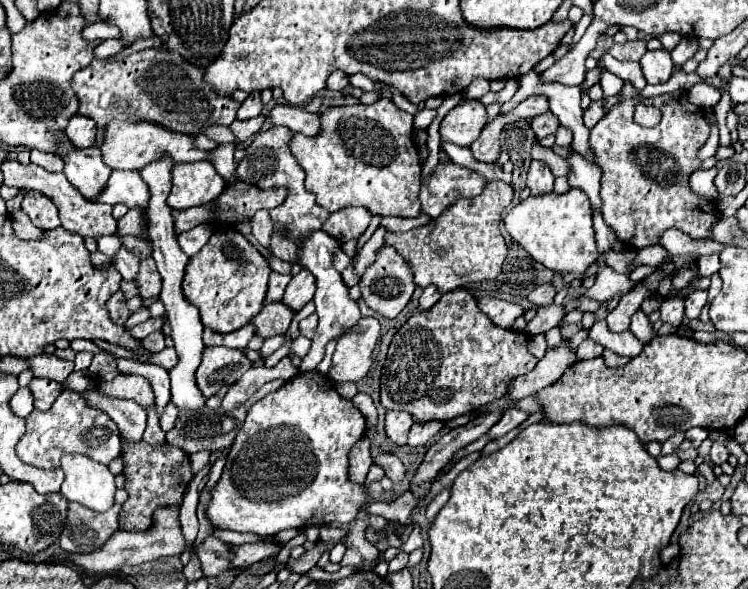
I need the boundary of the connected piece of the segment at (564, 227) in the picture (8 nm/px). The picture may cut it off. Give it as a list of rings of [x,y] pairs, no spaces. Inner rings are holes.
[[[571,188],[565,194],[549,192],[529,196],[511,208],[503,222],[511,238],[521,244],[531,254],[531,258],[535,258],[535,262],[547,266],[553,272],[583,274],[597,260],[593,212],[587,194],[579,188]]]

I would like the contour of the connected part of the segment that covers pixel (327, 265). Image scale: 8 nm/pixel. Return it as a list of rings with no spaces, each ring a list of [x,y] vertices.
[[[317,230],[313,232],[311,238],[307,238],[305,242],[301,242],[301,250],[299,250],[299,264],[305,266],[307,270],[313,272],[315,280],[317,280],[317,292],[315,292],[315,306],[317,306],[317,316],[319,316],[319,326],[317,326],[317,334],[313,338],[311,344],[311,352],[303,358],[299,372],[311,372],[315,370],[315,366],[321,362],[323,358],[323,348],[329,340],[339,338],[345,330],[349,330],[349,326],[353,326],[357,322],[357,318],[361,316],[359,306],[355,300],[349,298],[349,288],[345,286],[341,274],[333,268],[333,254],[343,246],[343,242],[339,238],[331,238],[327,232]]]

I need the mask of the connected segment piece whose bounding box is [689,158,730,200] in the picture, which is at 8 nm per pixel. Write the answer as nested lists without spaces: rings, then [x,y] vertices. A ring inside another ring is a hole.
[[[730,158],[720,160],[717,165],[711,169],[699,169],[695,171],[689,179],[689,186],[691,186],[691,190],[693,190],[697,196],[701,196],[701,198],[717,200],[717,190],[715,190],[714,178],[719,169],[729,161]]]

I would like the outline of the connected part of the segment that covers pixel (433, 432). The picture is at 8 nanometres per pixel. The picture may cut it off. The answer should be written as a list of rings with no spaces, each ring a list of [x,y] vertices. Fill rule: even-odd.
[[[431,420],[425,424],[413,424],[409,430],[409,446],[425,446],[431,438],[435,438],[443,428],[443,422]]]

